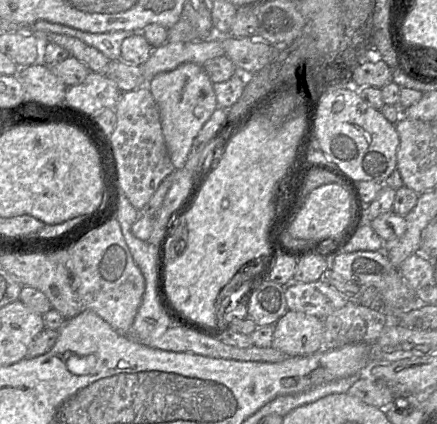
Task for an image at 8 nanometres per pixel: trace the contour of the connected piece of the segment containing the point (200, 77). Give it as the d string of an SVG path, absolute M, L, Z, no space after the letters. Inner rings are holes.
M189 62L157 74L148 83L148 89L158 107L162 134L171 163L175 169L184 168L194 138L217 108L213 82L202 65Z

